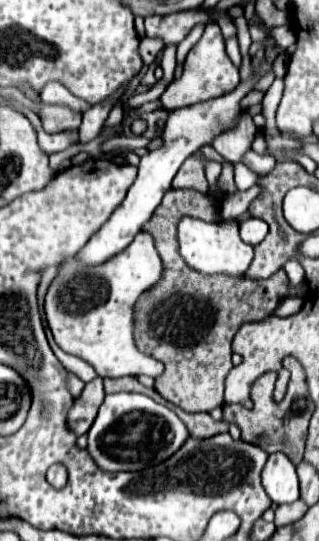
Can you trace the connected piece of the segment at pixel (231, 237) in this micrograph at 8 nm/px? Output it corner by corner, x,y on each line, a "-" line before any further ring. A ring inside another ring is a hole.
182,217
178,223
178,251
188,267
202,275
230,275
240,277
248,271
254,259
254,247
246,245
238,235
236,221
206,223
194,217

